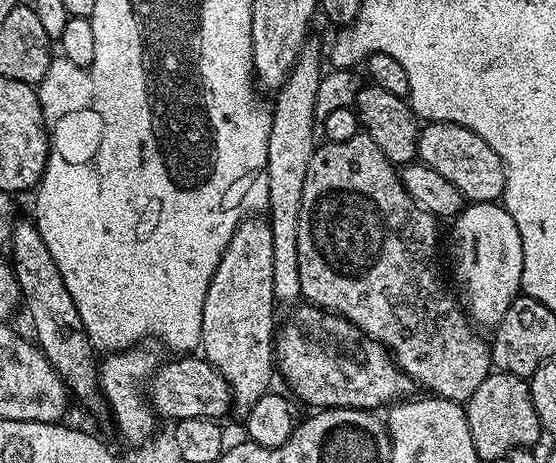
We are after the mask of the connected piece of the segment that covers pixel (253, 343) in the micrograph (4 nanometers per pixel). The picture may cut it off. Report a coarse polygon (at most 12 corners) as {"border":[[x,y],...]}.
{"border":[[242,217],[200,349],[250,408],[275,378],[271,228]]}

